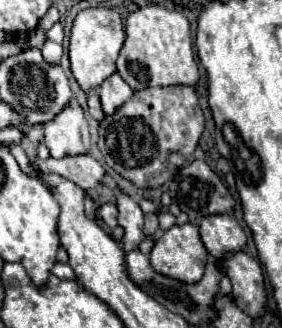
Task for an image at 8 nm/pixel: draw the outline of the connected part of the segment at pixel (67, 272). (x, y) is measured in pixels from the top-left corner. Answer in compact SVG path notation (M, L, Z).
M56 262L51 272L60 279L77 280L73 269L68 263Z

